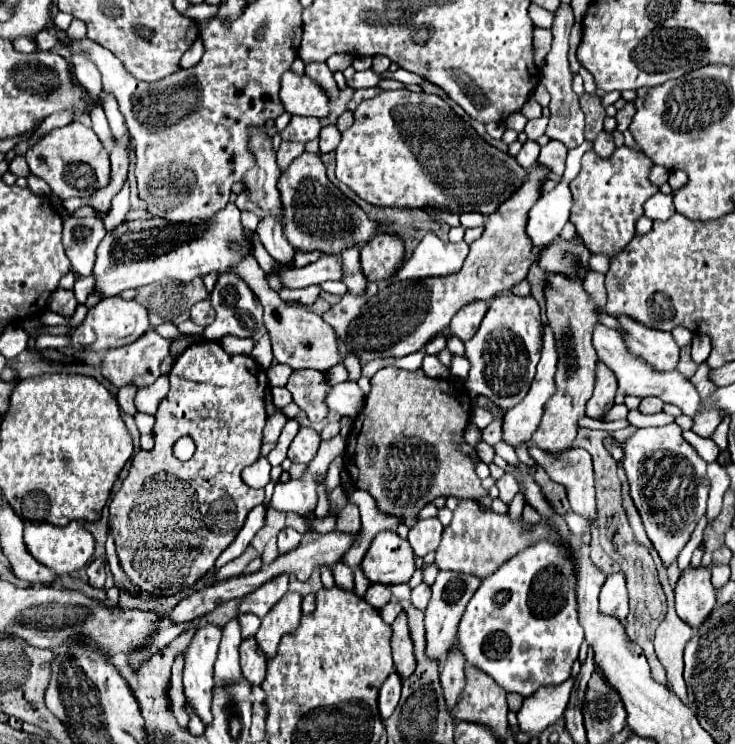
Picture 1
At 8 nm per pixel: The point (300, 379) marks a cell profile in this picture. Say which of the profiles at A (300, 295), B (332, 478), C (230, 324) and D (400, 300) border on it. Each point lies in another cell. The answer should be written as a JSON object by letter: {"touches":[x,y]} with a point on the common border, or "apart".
{"A":"apart","B":"apart","C":"apart","D":"apart"}

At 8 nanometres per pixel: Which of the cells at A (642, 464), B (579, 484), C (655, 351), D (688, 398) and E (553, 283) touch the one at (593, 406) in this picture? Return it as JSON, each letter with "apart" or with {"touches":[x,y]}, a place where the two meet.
{"A":"apart","B":"apart","C":"apart","D":{"touches":[611,371]},"E":{"touches":[595,375]}}

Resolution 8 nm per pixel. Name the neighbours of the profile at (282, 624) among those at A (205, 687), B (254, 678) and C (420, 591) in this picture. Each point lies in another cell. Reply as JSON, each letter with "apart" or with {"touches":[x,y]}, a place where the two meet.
{"A":"apart","B":{"touches":[260,649]},"C":"apart"}

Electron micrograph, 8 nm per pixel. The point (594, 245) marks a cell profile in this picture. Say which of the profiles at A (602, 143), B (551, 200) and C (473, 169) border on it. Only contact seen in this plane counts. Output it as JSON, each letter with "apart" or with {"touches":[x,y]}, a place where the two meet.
{"A":{"touches":[603,157]},"B":{"touches":[571,198]},"C":"apart"}

